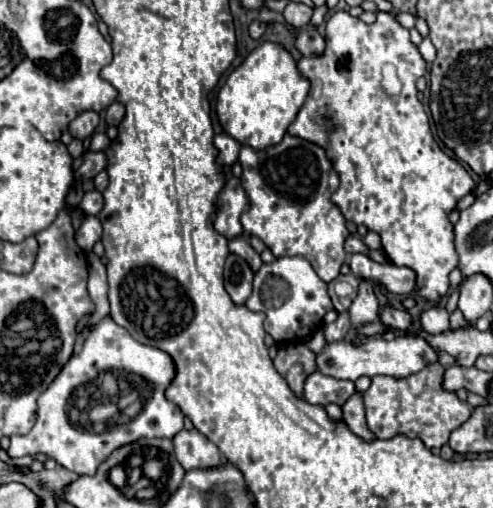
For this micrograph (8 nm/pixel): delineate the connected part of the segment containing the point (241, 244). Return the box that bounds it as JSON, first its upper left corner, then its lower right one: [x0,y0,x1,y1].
[229,234,263,272]

